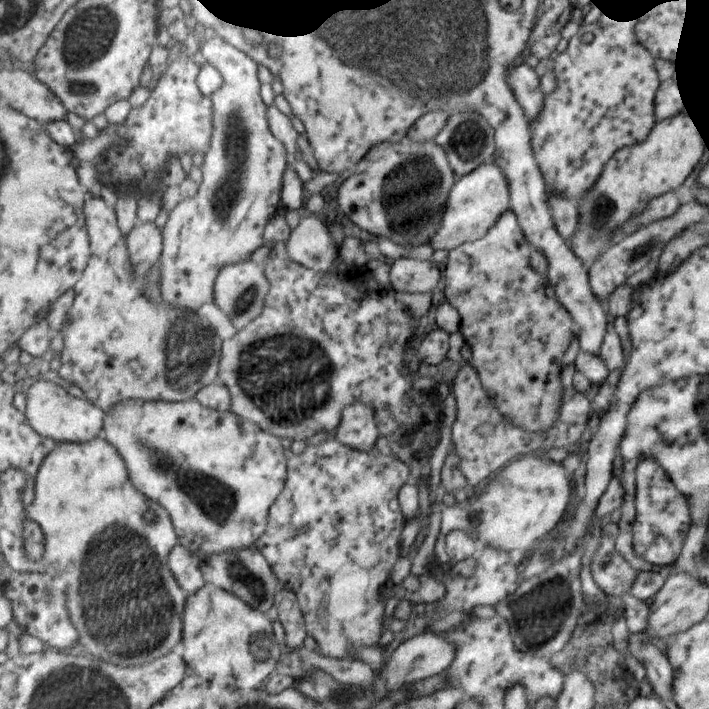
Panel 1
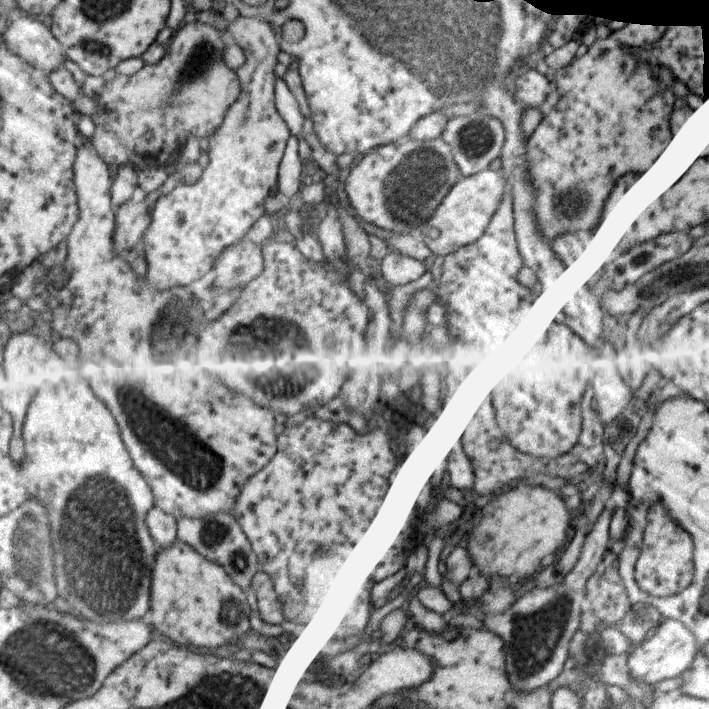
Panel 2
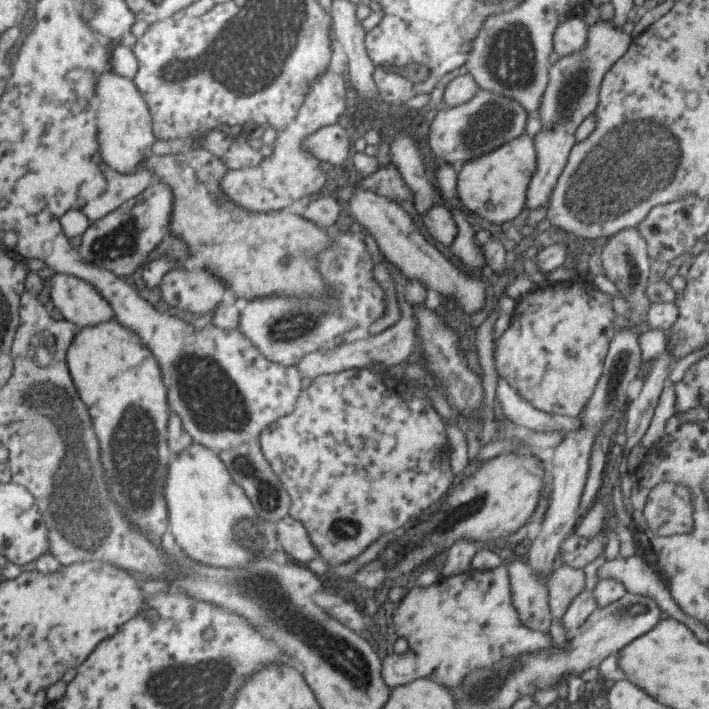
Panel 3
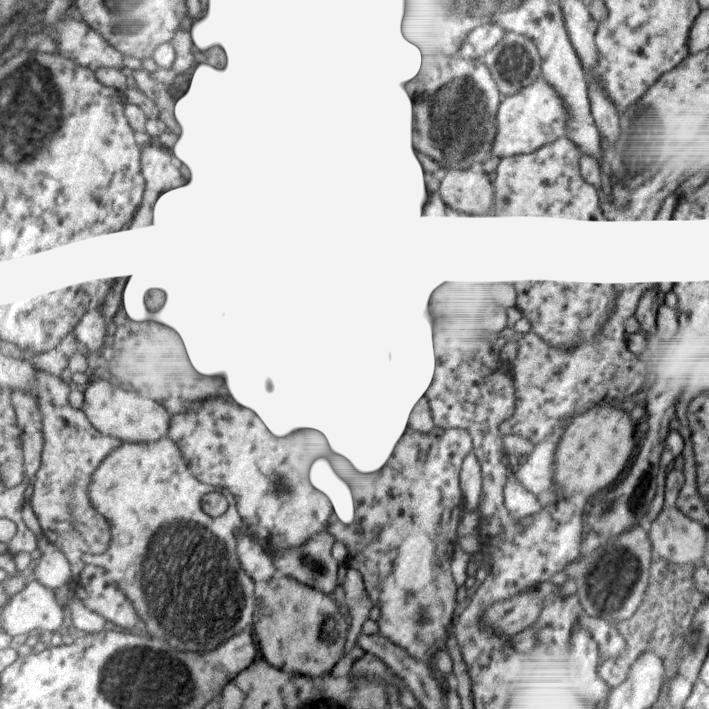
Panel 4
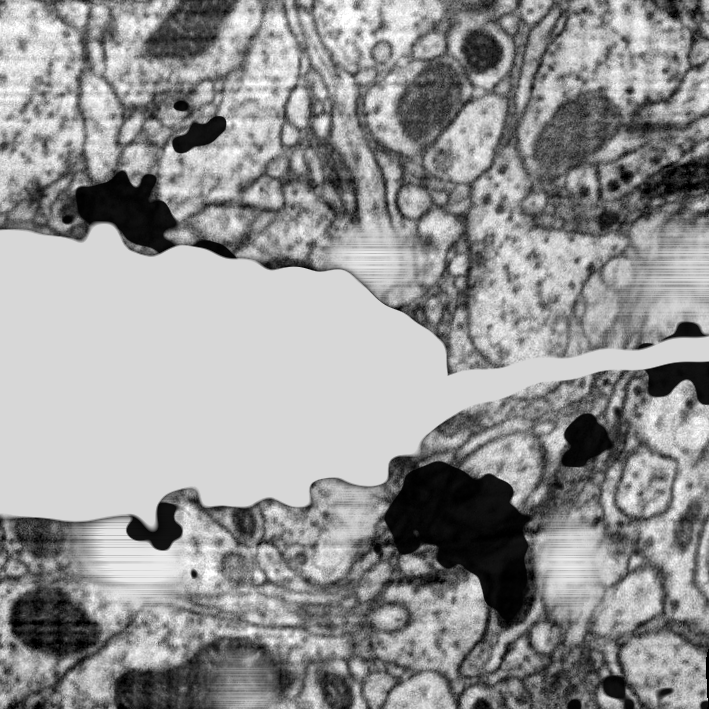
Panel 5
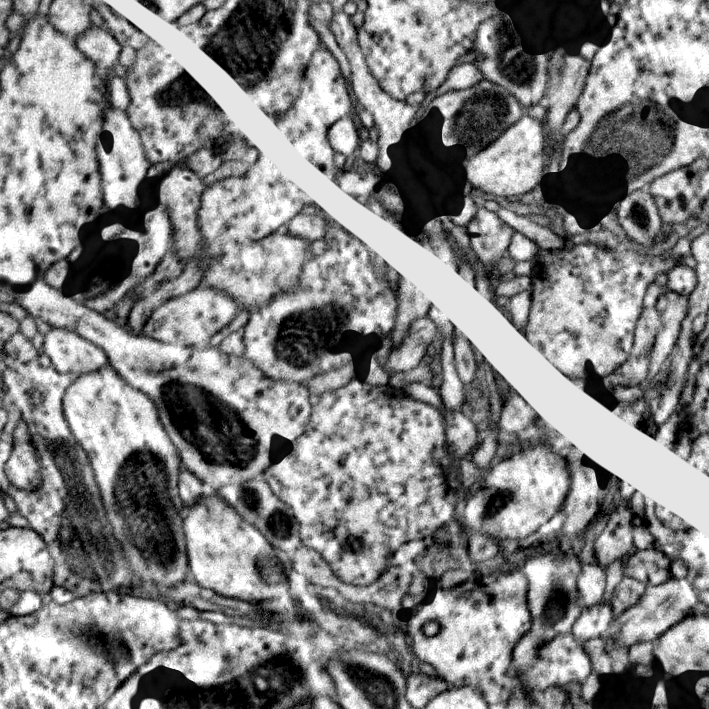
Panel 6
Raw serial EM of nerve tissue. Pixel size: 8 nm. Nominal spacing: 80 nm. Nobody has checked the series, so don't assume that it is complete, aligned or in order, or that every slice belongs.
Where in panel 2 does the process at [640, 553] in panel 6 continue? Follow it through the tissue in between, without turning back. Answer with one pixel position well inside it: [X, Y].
[639, 619]

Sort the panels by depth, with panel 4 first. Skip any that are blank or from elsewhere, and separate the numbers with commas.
4, 1, 2, 5, 6, 3

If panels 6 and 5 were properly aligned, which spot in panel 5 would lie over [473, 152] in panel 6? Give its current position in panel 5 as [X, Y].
[424, 133]

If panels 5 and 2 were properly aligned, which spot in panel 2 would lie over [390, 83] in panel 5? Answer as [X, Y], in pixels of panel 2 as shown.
[378, 163]

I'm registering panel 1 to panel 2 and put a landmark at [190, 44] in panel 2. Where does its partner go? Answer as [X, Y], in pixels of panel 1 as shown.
[176, 76]

